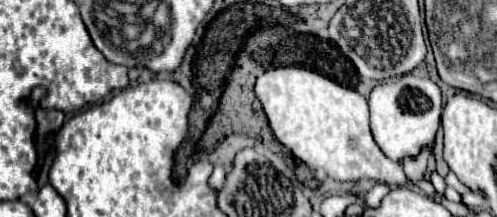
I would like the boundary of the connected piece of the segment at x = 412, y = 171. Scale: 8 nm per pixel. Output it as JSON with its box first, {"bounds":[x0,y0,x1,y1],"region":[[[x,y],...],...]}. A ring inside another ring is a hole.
{"bounds":[403,151,429,181],"region":[[[423,151],[423,155],[419,155],[419,159],[407,159],[407,163],[403,163],[403,171],[411,181],[423,181],[427,175],[427,159],[429,159],[429,151]]]}

